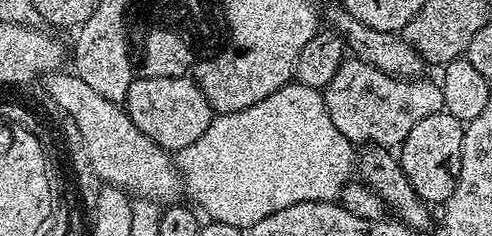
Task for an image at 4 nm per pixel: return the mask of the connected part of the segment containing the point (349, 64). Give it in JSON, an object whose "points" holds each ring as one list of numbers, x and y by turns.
{"points":[[345,58,338,66,334,78,330,78,324,87,326,110,330,114,330,122,346,139,353,142,399,142,422,122,422,118,430,118,430,114,441,111,444,106,442,90,435,79,397,78,370,66,355,58]]}

